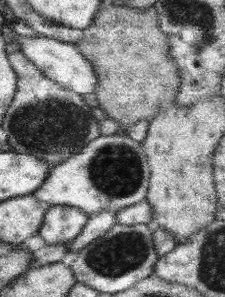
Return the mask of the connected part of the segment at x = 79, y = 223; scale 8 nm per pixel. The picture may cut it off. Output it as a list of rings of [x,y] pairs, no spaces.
[[[62,204],[50,206],[38,234],[48,245],[68,243],[82,234],[90,217],[81,208]]]

